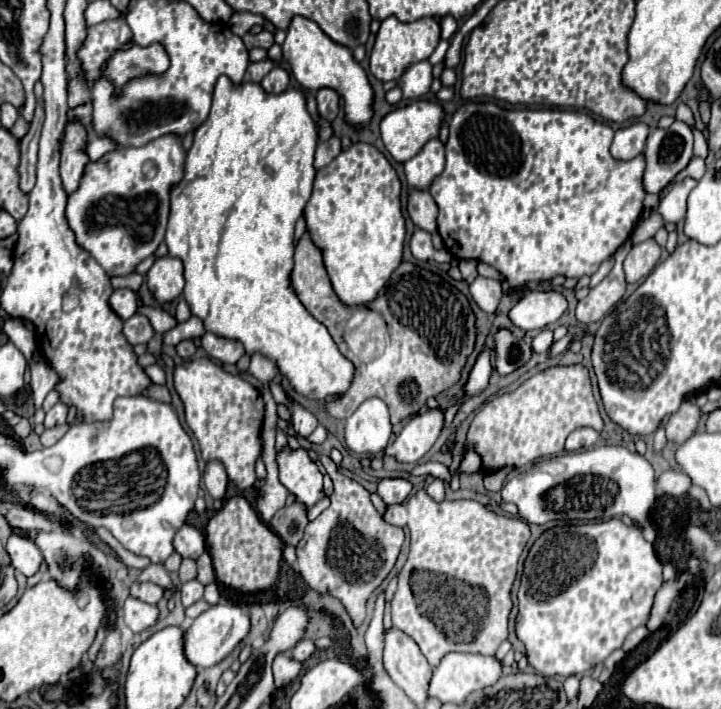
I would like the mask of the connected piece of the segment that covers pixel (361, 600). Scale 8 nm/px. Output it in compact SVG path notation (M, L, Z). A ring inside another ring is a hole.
M322 457L322 465L334 483L334 493L330 495L330 507L306 525L304 537L296 545L300 575L310 589L338 597L354 625L360 625L366 617L368 597L396 563L404 533L380 517L370 501L370 493L362 485L350 485L330 457Z

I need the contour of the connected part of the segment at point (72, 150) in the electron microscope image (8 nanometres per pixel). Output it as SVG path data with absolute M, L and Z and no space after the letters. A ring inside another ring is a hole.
M68 121L66 137L62 145L62 161L60 161L60 175L64 181L64 189L68 193L76 191L84 165L88 163L88 155L84 155L86 141L88 141L88 131L84 131L84 125L76 121Z

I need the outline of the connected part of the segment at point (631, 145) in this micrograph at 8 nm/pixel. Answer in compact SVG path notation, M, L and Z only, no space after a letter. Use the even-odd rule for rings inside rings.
M632 123L628 127L622 127L616 131L614 135L614 143L610 147L612 155L616 159L634 159L636 155L640 155L644 151L646 145L646 137L648 137L648 125L646 123Z

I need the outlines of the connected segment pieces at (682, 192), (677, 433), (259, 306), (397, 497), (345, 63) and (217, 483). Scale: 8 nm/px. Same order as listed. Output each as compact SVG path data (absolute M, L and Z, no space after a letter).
M684 179L680 183L674 183L672 189L660 199L660 203L656 207L650 209L650 213L658 213L662 215L662 219L668 223L678 223L680 219L684 219L686 215L686 199L688 193L696 187L694 179Z
M684 401L680 411L674 413L666 423L666 437L672 443L684 443L688 437L694 435L698 421L700 421L700 407L692 405L690 401Z
M222 75L216 83L216 89L214 89L214 101L212 101L210 115L208 115L206 123L202 127L198 127L196 133L194 133L194 143L192 143L188 155L186 155L184 179L172 189L172 195L170 195L170 219L168 219L168 229L166 229L166 245L168 245L170 257L176 257L184 263L186 287L184 287L182 297L190 305L192 315L202 319L204 329L218 335L218 337L240 341L248 355L260 353L260 355L272 359L276 363L278 371L288 379L290 387L296 393L304 395L306 399L316 399L318 403L324 403L330 395L340 397L340 395L344 395L344 391L348 391L348 387L352 385L356 367L350 359L346 359L340 353L340 349L334 343L334 339L330 337L328 329L320 321L316 321L308 313L308 309L300 303L300 299L298 299L298 295L292 287L292 281L290 281L290 273L292 273L292 267L294 267L294 261L292 261L292 255L294 255L294 223L302 215L302 211L304 211L304 207L310 199L310 193L312 193L312 183L314 183L314 175L316 175L316 169L314 169L316 145L318 145L318 129L316 129L316 123L312 121L310 113L306 111L306 97L304 97L302 91L286 89L284 93L274 95L274 93L266 93L258 83L242 83L242 85L236 87L226 75Z
M382 479L378 483L378 495L384 499L386 505L404 503L410 491L412 491L412 485L406 479Z
M294 17L288 27L288 35L282 45L282 53L284 53L284 59L292 67L296 81L304 89L318 91L318 89L330 87L344 99L344 121L350 127L360 129L372 121L374 91L372 91L372 85L370 85L364 69L354 59L354 55L348 47L334 43L314 21L306 19L306 17Z
M210 461L206 465L204 485L206 485L206 491L214 499L224 499L224 495L226 495L226 471L224 471L220 461Z

